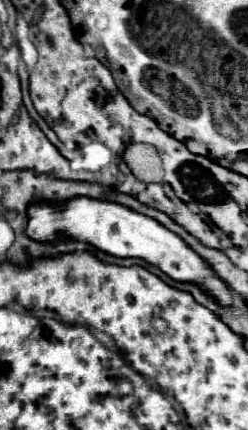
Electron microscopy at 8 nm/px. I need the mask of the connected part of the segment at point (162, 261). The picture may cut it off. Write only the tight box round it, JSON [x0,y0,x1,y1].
[26,198,232,304]

